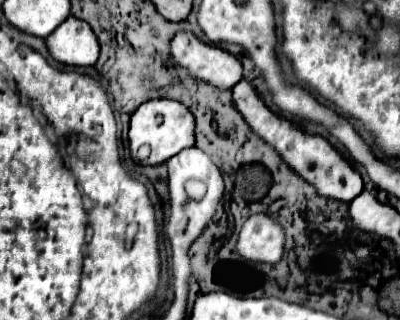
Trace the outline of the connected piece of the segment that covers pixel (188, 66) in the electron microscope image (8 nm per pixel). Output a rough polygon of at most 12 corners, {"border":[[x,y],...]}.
{"border":[[181,31],[171,57],[193,79],[219,89],[241,81],[231,53]]}

